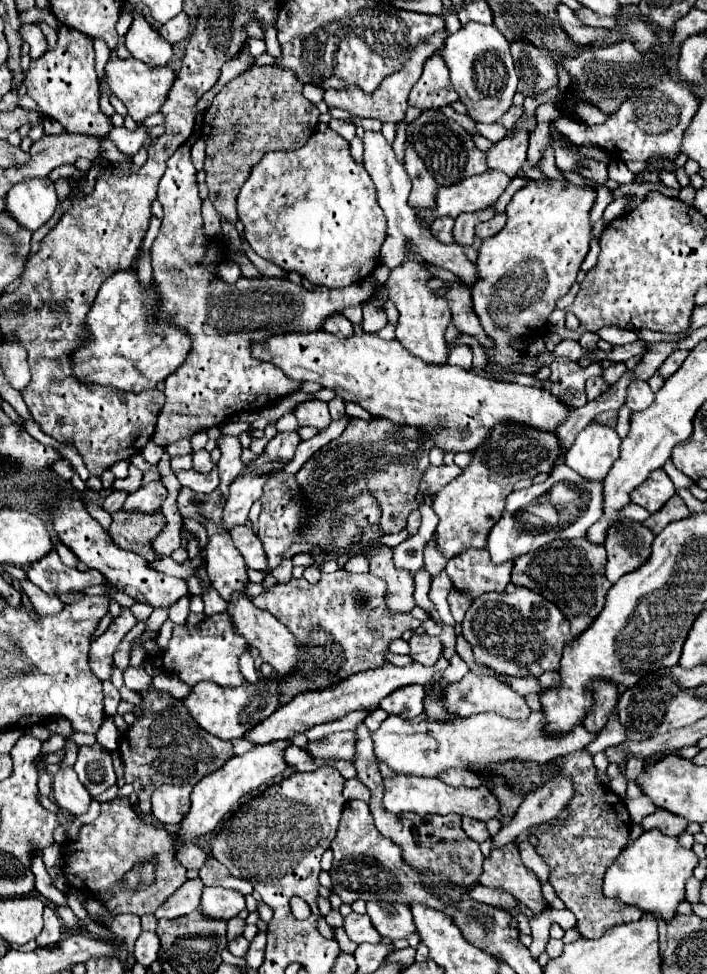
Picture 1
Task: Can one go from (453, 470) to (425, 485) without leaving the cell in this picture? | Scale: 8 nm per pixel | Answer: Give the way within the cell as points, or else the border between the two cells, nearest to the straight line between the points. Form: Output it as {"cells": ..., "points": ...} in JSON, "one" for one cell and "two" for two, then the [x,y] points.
{"cells":"one","points":[[440,481]]}

